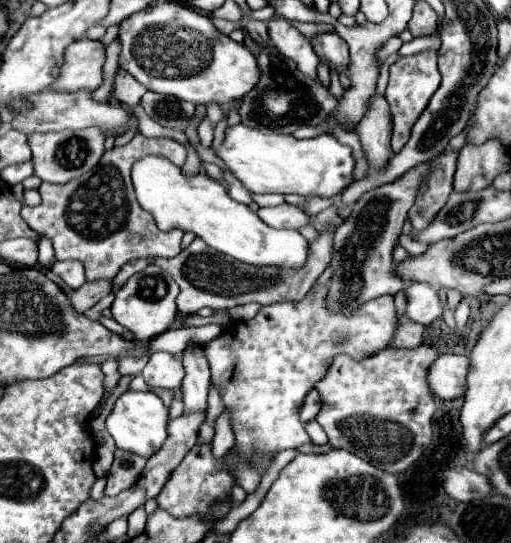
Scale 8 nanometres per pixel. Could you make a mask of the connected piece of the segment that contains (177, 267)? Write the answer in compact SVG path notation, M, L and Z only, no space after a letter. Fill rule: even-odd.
M333 230L331 232L321 232L317 242L311 244L311 254L307 258L307 264L299 272L279 272L279 268L253 268L247 264L239 264L237 260L231 260L229 256L223 256L221 252L215 252L209 248L199 236L181 250L179 256L175 258L155 258L153 264L163 268L173 276L173 280L179 284L179 296L177 296L177 308L183 314L197 314L199 308L233 308L239 304L247 302L257 302L261 306L265 304L275 304L275 302L299 302L307 296L311 290L313 282L323 274L323 270L331 262L331 240L333 240Z

